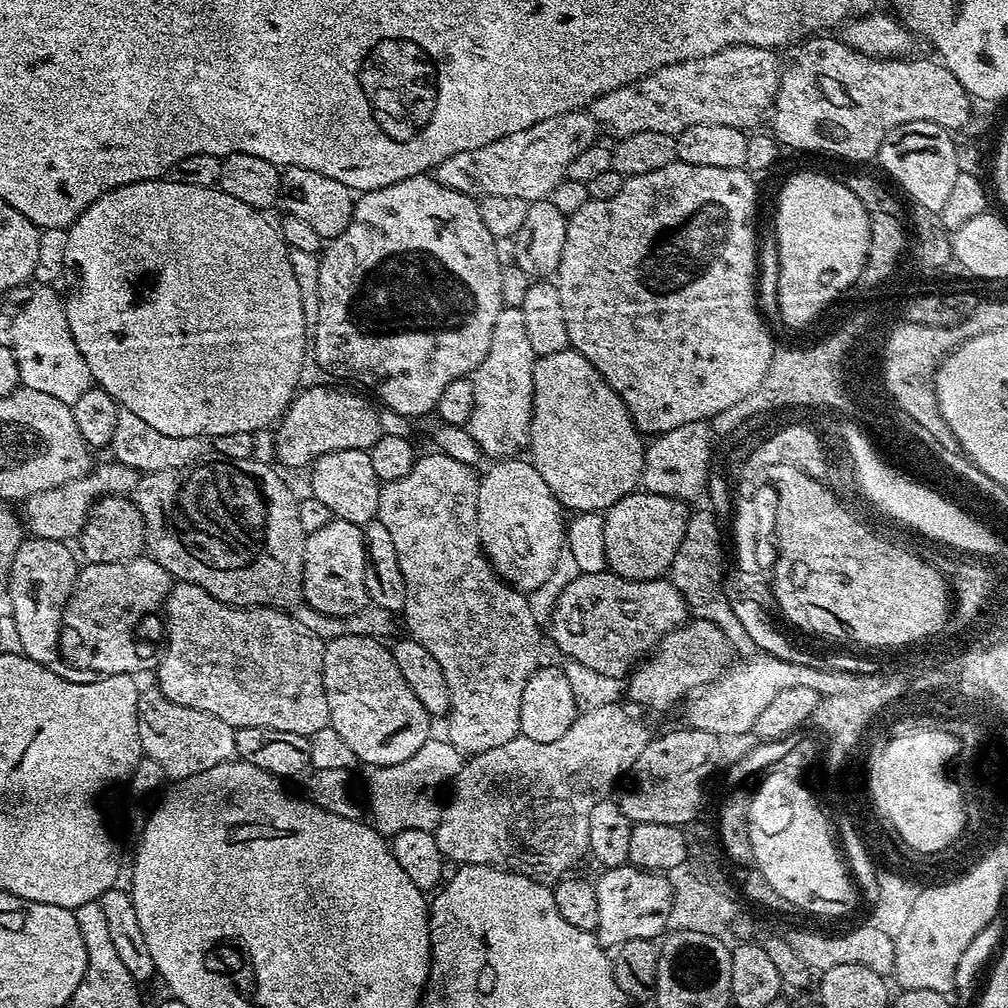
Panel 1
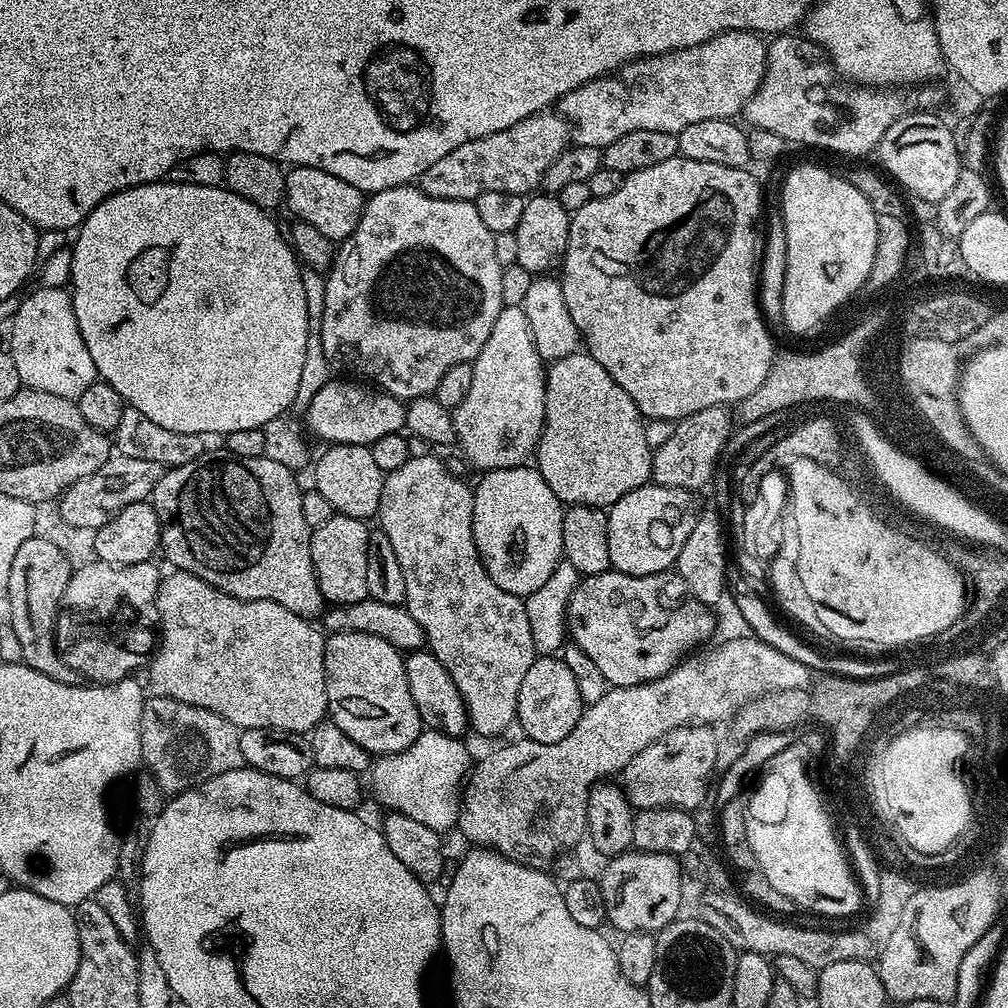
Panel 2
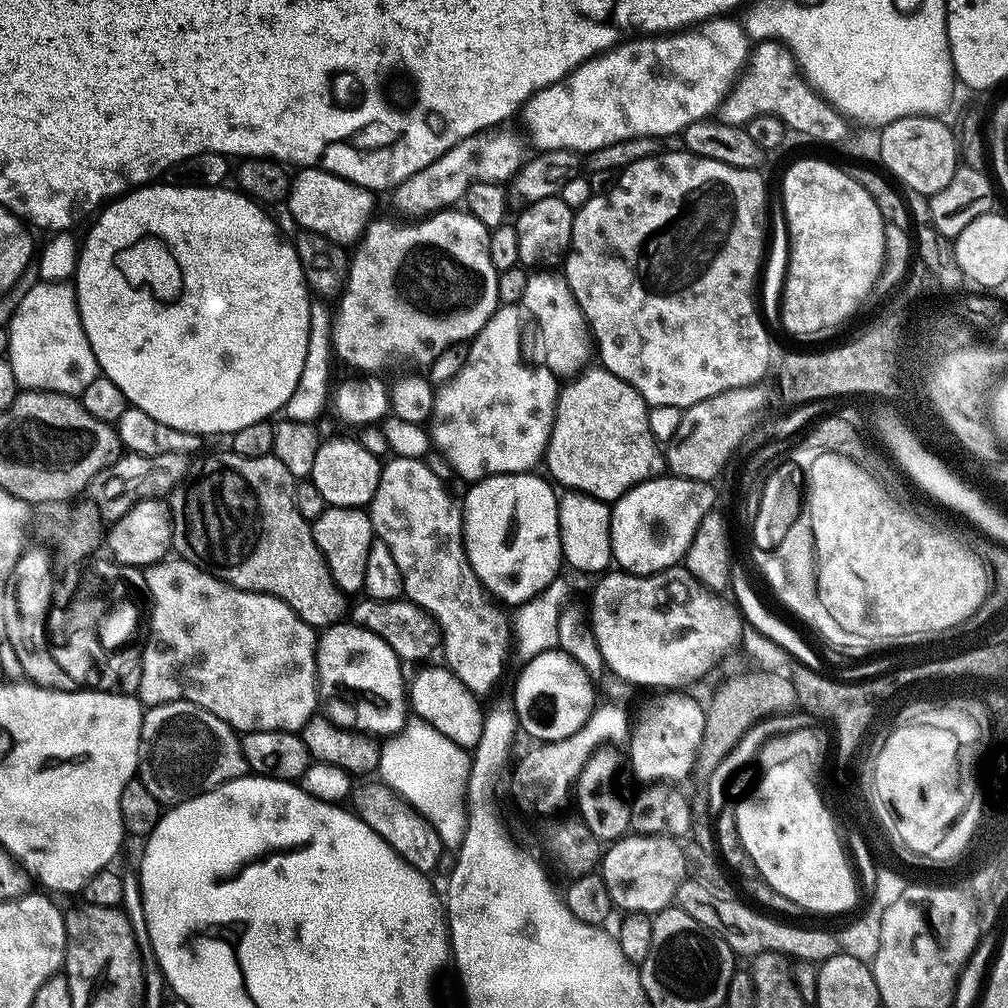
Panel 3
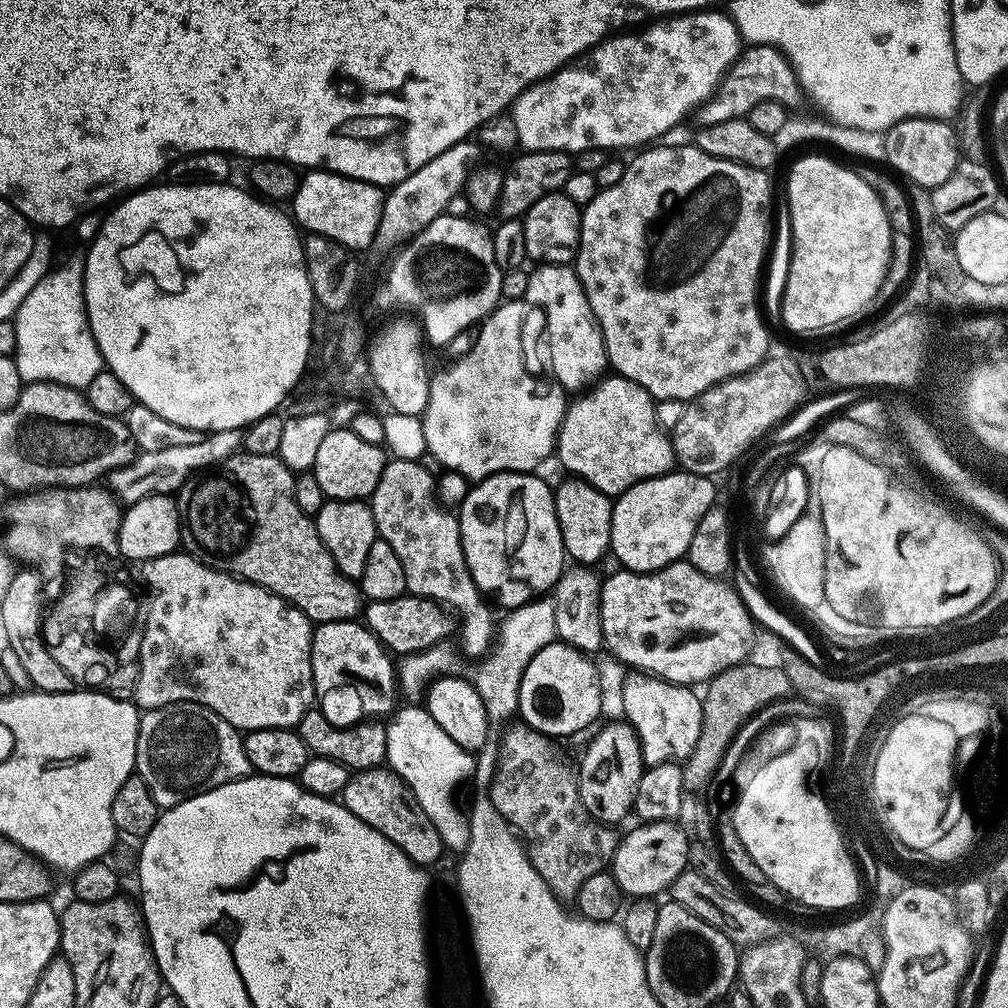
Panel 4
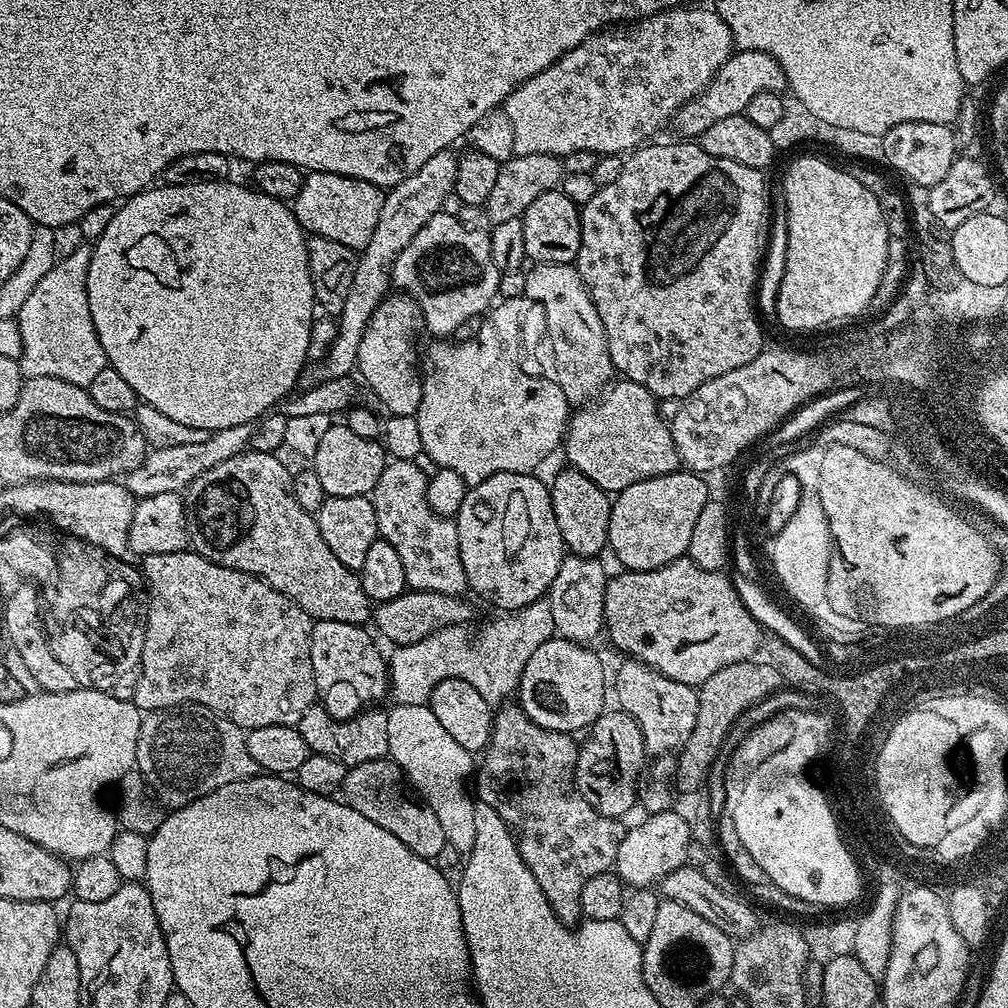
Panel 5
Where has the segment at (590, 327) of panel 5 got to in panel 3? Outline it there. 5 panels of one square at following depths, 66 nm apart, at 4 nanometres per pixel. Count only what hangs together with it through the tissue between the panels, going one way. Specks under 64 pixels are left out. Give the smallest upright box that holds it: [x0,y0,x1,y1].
[522,270,594,378]

